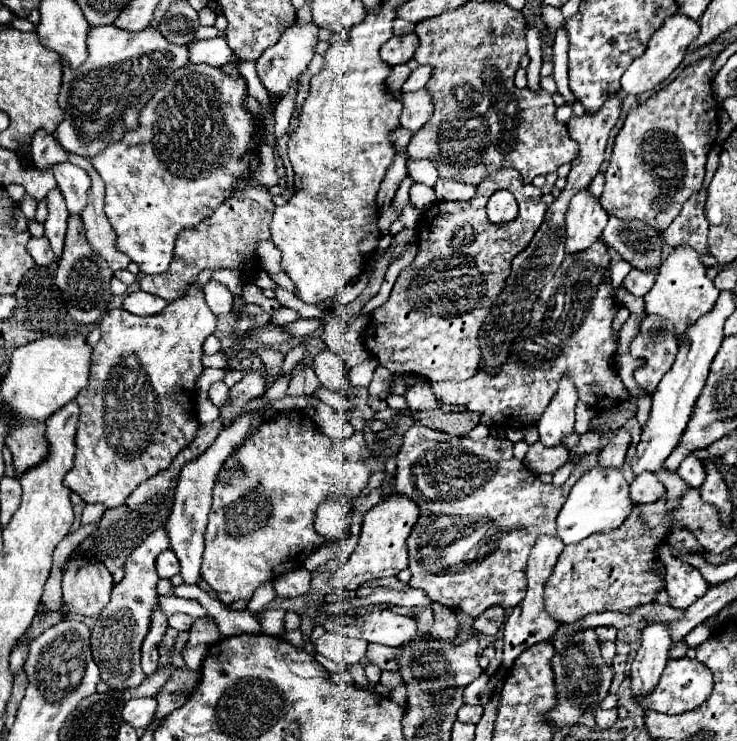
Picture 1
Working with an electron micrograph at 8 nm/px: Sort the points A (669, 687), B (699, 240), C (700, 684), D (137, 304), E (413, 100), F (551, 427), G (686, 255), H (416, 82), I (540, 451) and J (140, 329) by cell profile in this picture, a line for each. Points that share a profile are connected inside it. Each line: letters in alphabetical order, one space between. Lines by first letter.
A C
B
D
E
F
G
H
I
J

